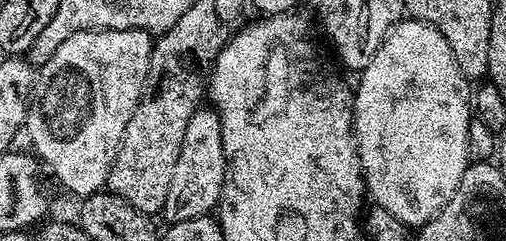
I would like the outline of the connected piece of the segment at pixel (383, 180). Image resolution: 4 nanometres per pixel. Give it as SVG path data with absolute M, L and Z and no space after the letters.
M411 18L401 19L388 33L359 76L352 97L352 130L367 195L375 207L390 210L394 218L406 225L430 224L446 202L450 202L454 190L458 190L462 174L470 163L468 135L474 118L474 92L470 81L462 74L458 62L454 62L450 42L442 38L440 31Z

